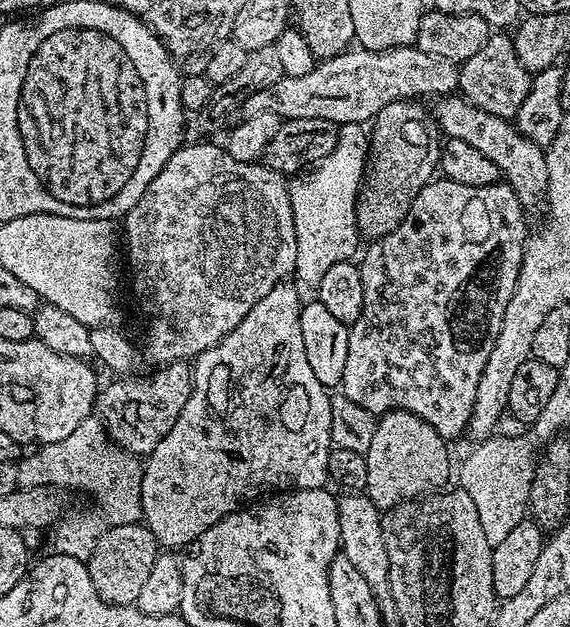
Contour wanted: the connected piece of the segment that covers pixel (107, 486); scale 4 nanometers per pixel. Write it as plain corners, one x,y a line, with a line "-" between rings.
92,417
81,421
81,425
77,425
77,429
73,429
73,433
69,433
69,437
65,437
61,441
42,444
38,449
32,451
35,452
27,460
24,458
18,464
19,487
49,487
52,489
68,487
71,491
84,491
85,494
92,495
95,498
95,511
87,511
84,515
75,515
72,519
63,517
54,524
54,550
58,554
77,557
86,561
93,553
94,543
105,533
107,528
138,523
142,520
141,477
143,476
143,463
136,456
117,446
116,443
112,443
98,418

